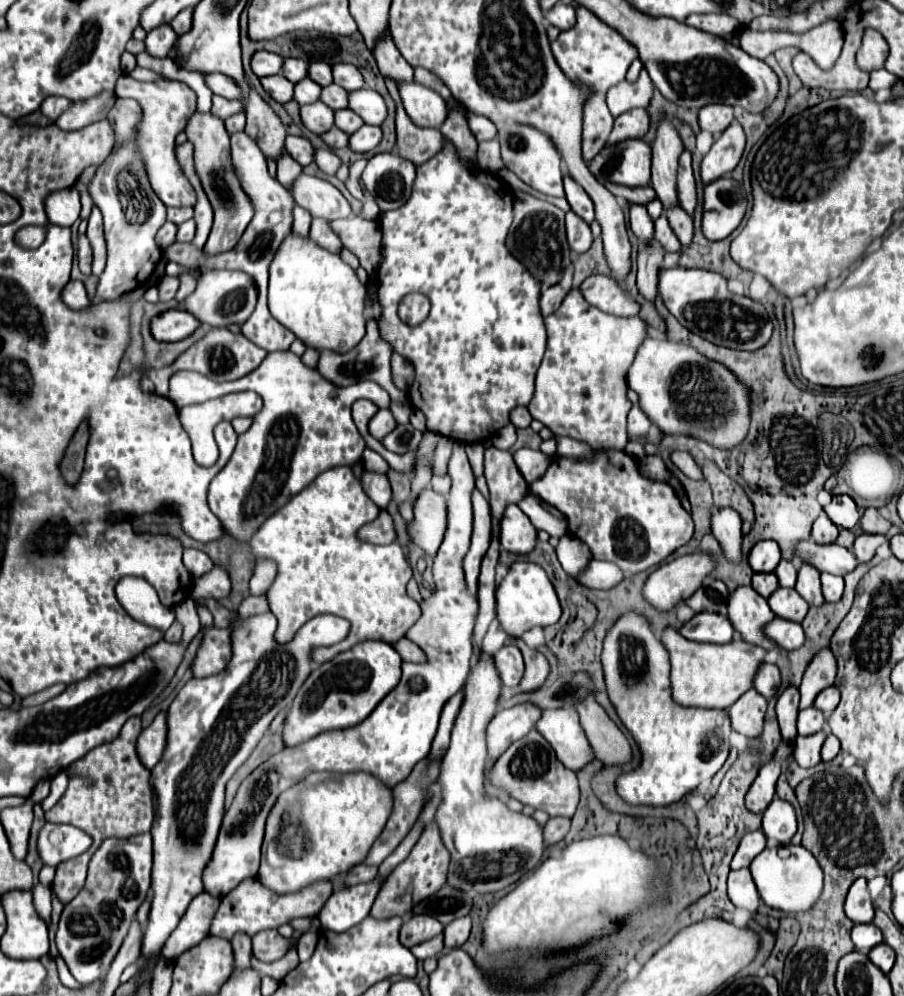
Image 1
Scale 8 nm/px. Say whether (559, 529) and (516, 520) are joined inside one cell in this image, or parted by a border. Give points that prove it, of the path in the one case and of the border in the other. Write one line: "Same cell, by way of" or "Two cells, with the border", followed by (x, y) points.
Two cells, with the border (518, 504), (519, 508), (529, 517), (529, 520), (531, 520), (532, 525), (535, 526), (535, 528), (538, 531)

